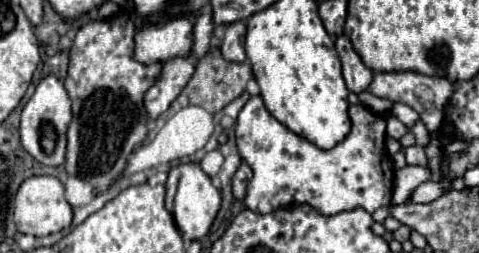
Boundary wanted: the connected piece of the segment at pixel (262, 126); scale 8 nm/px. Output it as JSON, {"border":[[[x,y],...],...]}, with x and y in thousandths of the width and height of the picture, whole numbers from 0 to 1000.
{"border":[[[522,379],[493,482],[497,601],[530,680],[509,791],[514,822],[559,846],[622,798],[693,854],[743,814],[777,846],[793,814],[814,806],[814,696],[823,696],[823,664],[802,577],[802,466],[756,411],[731,411],[727,451],[735,490],[727,538],[697,585],[672,593],[585,490],[555,435],[543,379]]]}

